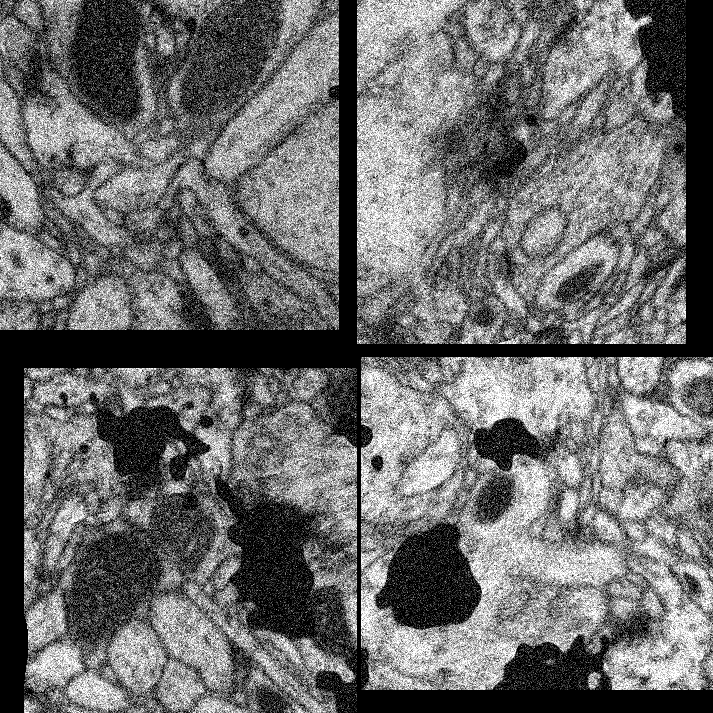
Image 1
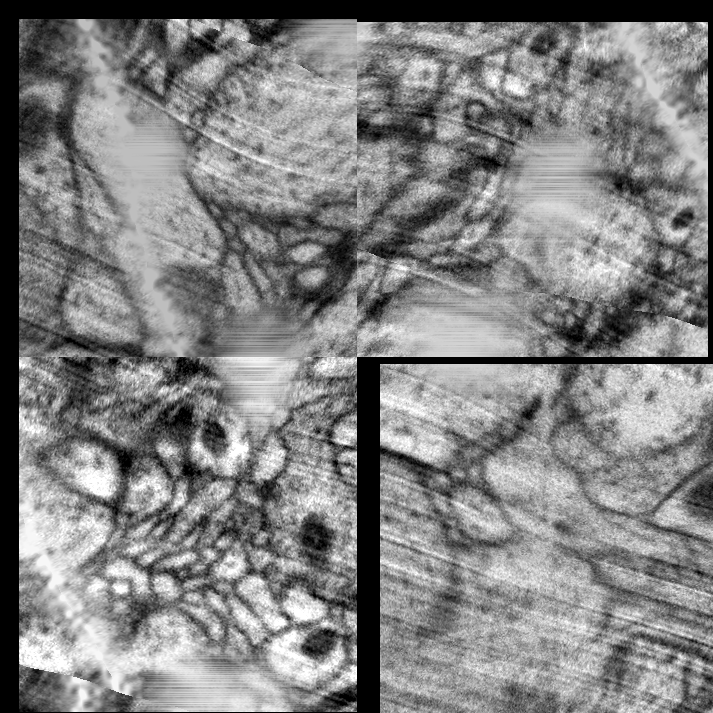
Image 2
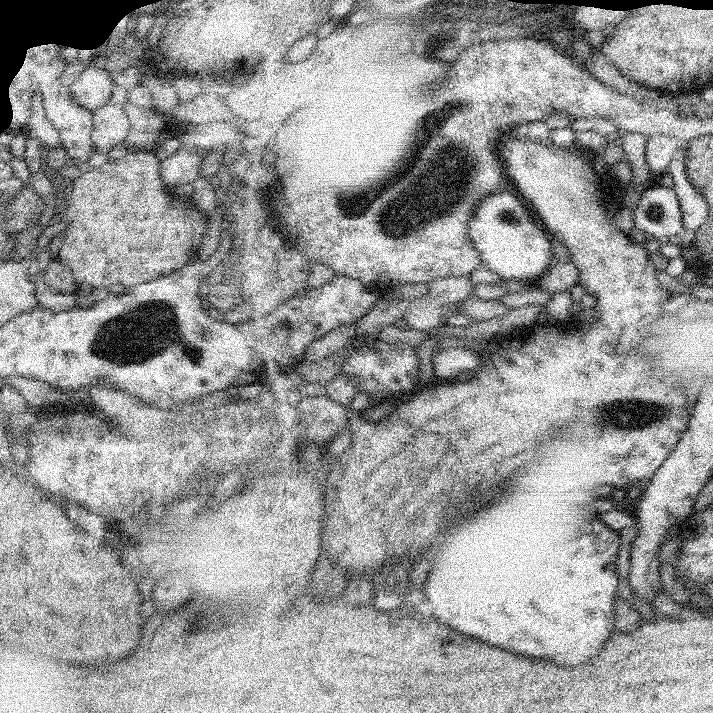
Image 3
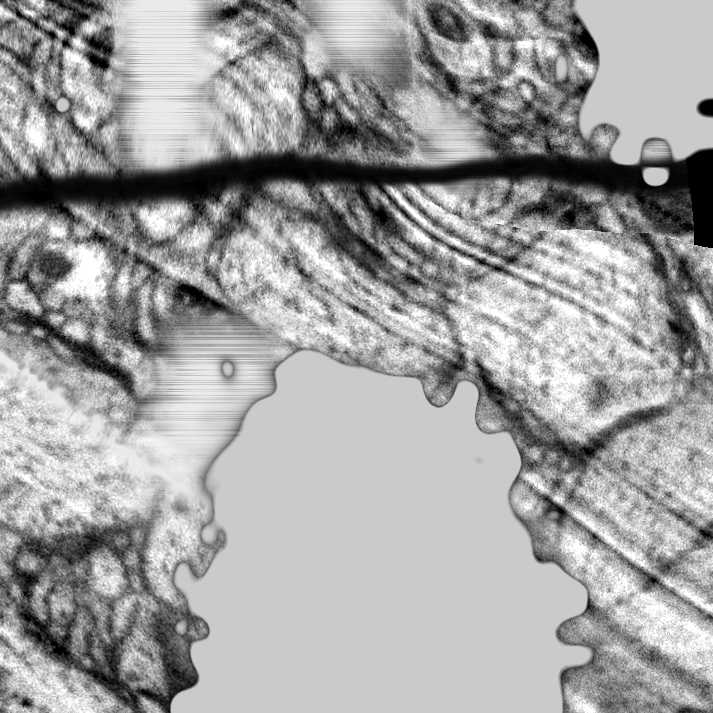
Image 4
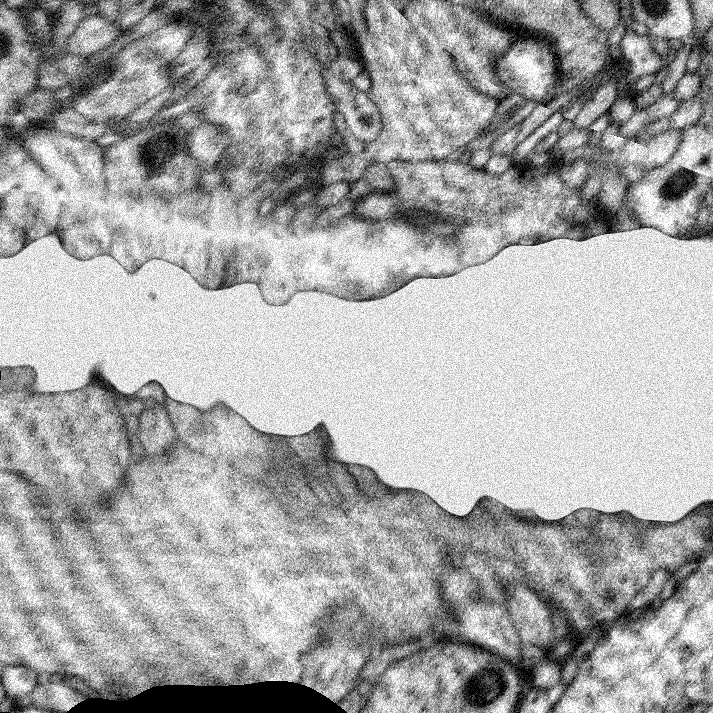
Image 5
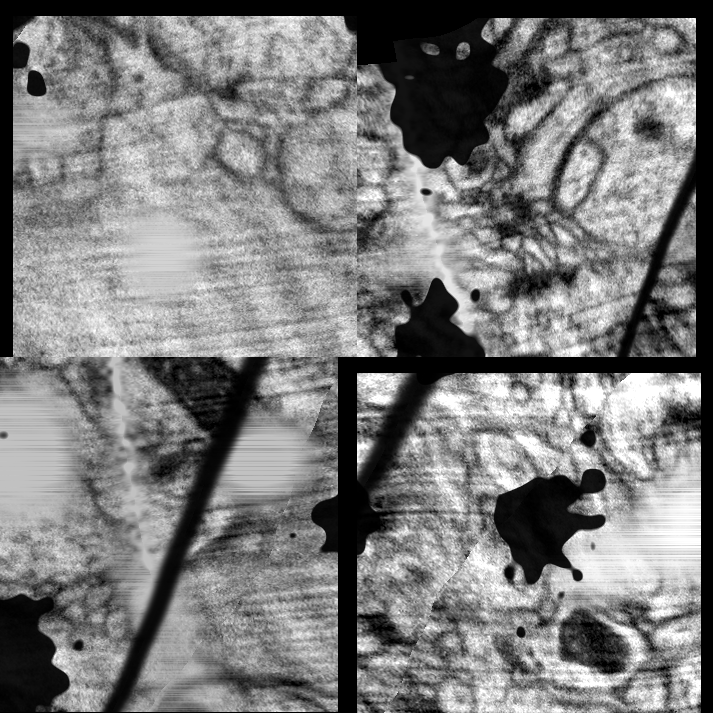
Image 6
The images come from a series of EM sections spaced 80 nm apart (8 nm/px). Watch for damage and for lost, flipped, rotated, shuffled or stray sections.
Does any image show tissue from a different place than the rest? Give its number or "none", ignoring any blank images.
1

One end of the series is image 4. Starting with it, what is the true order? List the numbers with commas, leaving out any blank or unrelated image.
4, 2, 5, 6, 3

